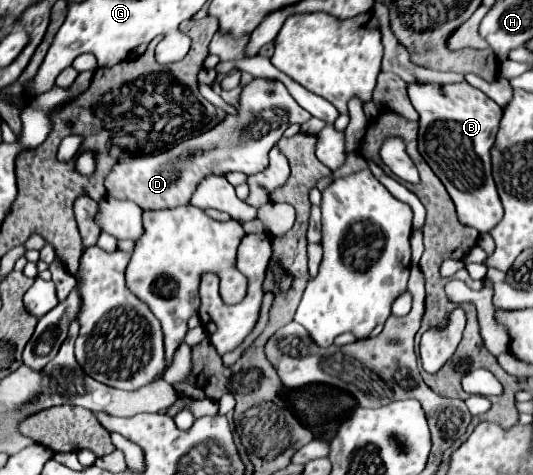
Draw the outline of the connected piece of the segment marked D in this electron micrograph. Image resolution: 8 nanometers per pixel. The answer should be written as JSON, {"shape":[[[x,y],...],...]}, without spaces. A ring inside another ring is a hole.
{"shape":[[[252,79],[242,87],[234,115],[226,115],[218,125],[204,131],[202,135],[174,145],[170,149],[170,155],[168,151],[143,157],[138,154],[116,163],[106,177],[106,191],[110,197],[134,201],[144,211],[174,209],[178,205],[186,205],[190,203],[190,197],[200,181],[208,175],[226,177],[232,171],[254,175],[266,169],[268,153],[278,143],[284,129],[290,123],[302,125],[310,117],[312,115],[294,101],[284,83],[272,79]]]}

